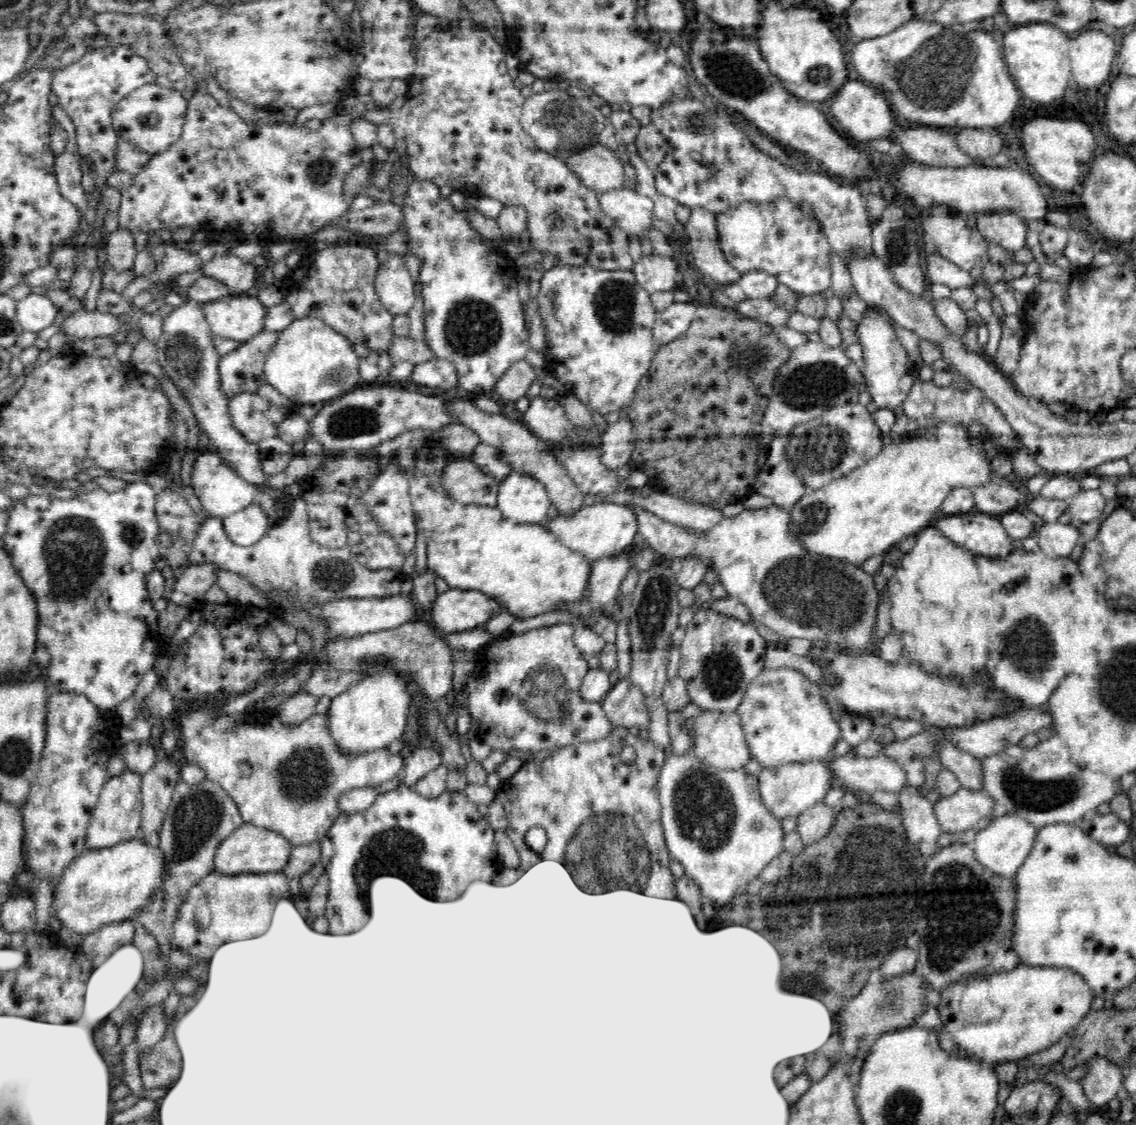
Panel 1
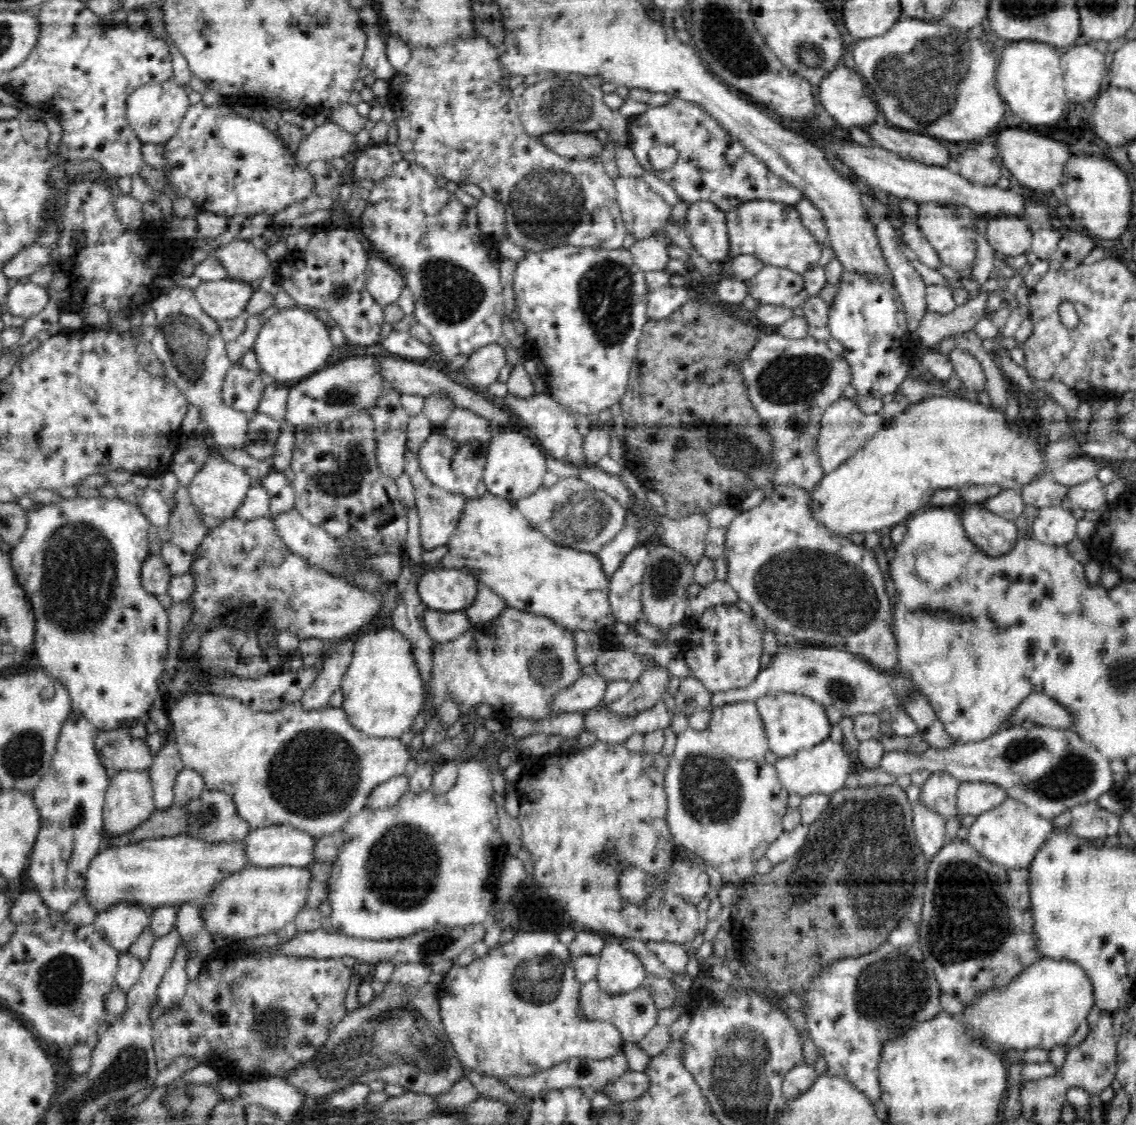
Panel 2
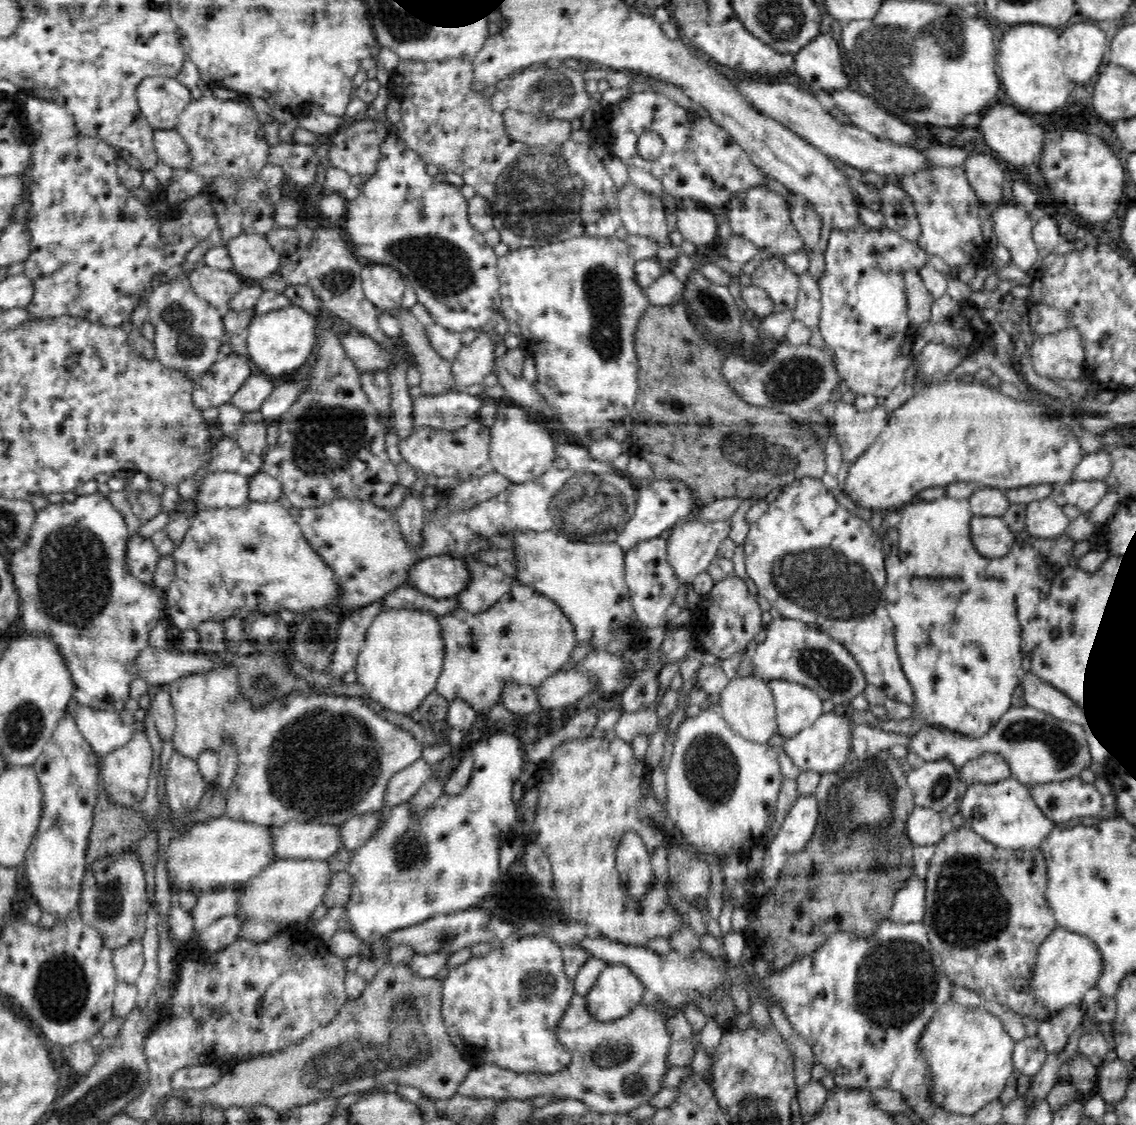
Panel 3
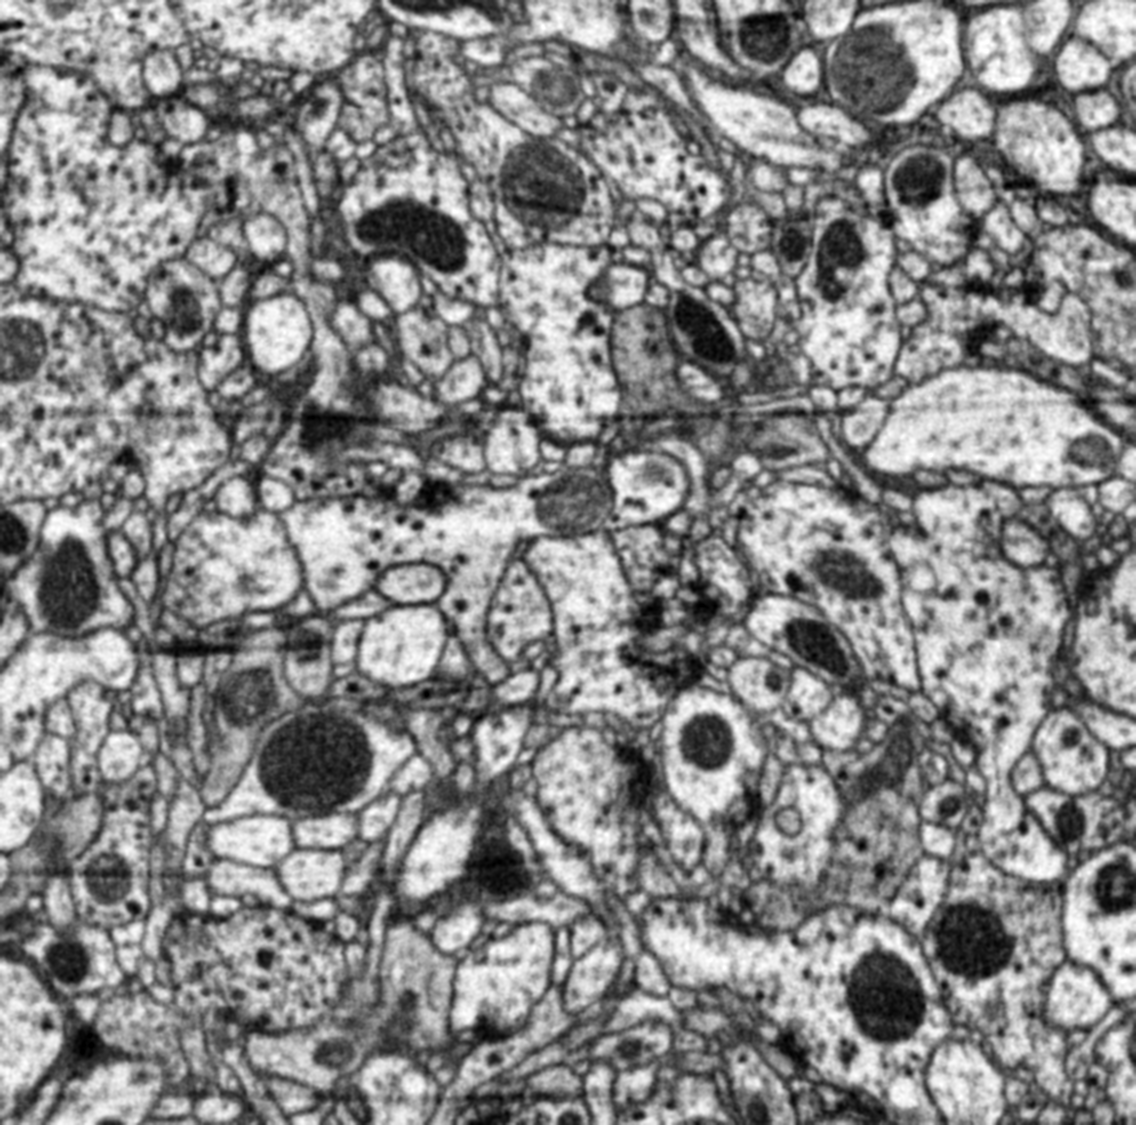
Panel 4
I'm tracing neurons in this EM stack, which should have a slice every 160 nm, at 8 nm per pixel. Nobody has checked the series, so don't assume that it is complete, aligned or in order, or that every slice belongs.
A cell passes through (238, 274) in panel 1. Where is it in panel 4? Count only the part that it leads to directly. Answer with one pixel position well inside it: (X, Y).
(268, 239)

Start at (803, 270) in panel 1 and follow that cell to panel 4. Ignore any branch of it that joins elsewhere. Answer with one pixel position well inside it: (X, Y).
(749, 227)

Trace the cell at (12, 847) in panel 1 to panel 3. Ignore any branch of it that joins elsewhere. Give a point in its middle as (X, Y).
(5, 826)

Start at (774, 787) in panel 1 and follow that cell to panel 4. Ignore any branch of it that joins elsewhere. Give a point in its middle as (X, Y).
(834, 733)

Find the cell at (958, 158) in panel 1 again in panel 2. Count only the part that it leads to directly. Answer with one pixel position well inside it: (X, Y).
(925, 150)

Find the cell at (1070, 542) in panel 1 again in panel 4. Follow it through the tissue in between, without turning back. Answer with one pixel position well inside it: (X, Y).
(1072, 513)

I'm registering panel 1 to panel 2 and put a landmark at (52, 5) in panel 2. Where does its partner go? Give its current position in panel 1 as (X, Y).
(39, 6)

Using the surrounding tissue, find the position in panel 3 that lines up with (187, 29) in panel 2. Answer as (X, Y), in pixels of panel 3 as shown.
(190, 24)

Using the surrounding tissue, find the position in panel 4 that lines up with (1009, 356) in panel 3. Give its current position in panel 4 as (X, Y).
(1014, 352)

